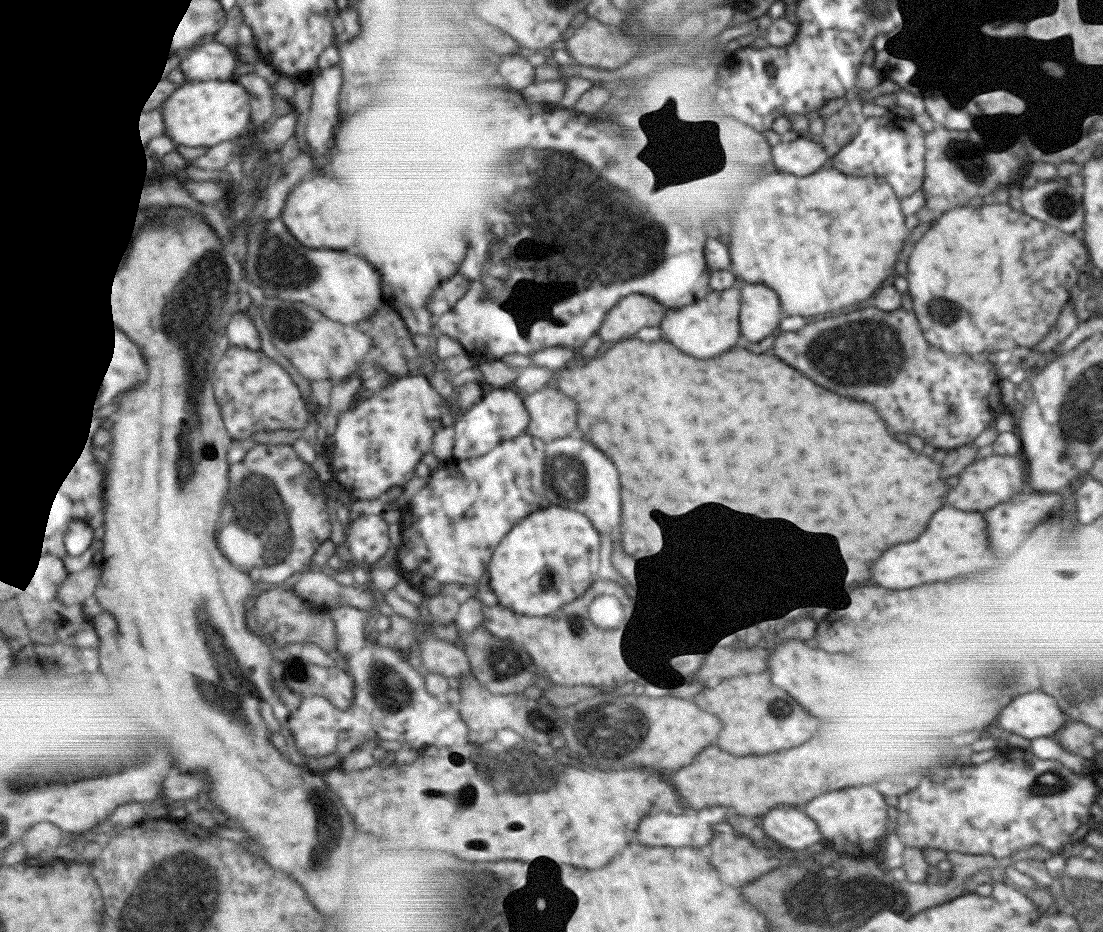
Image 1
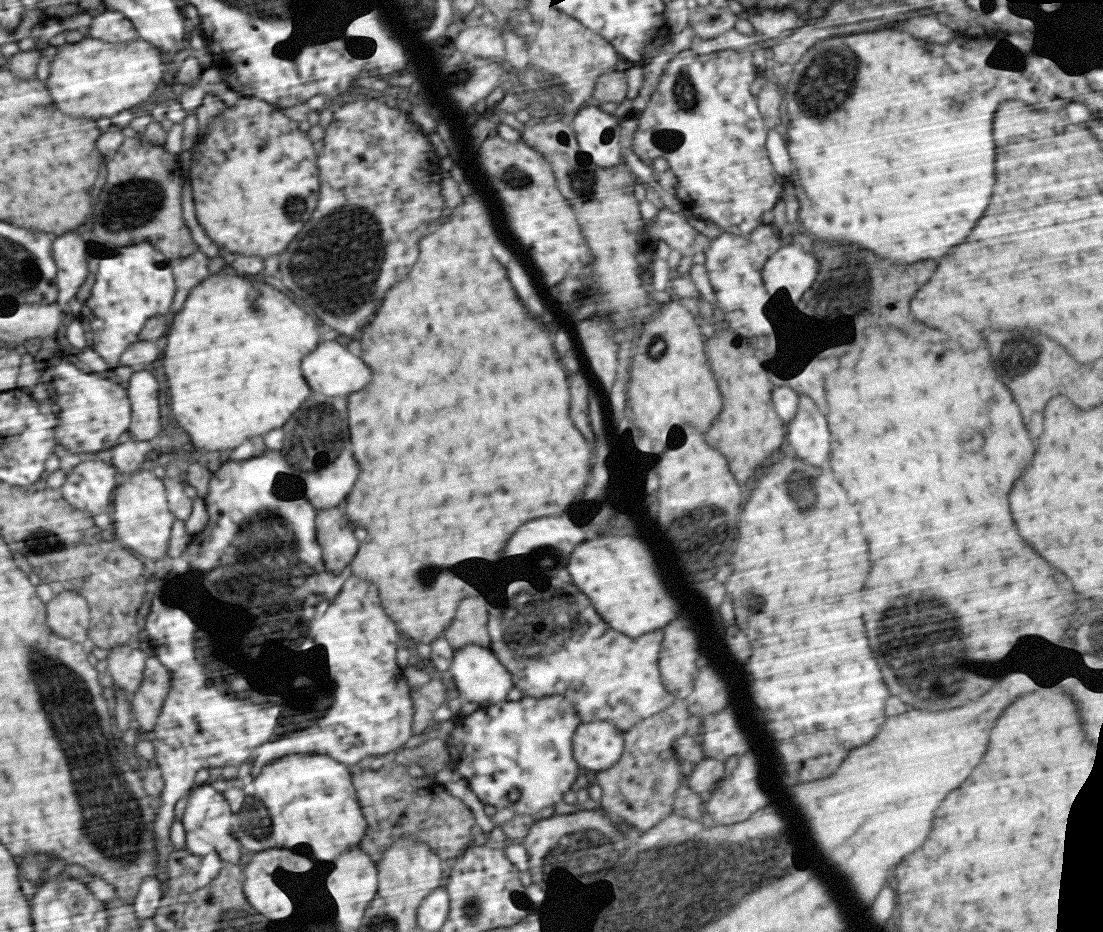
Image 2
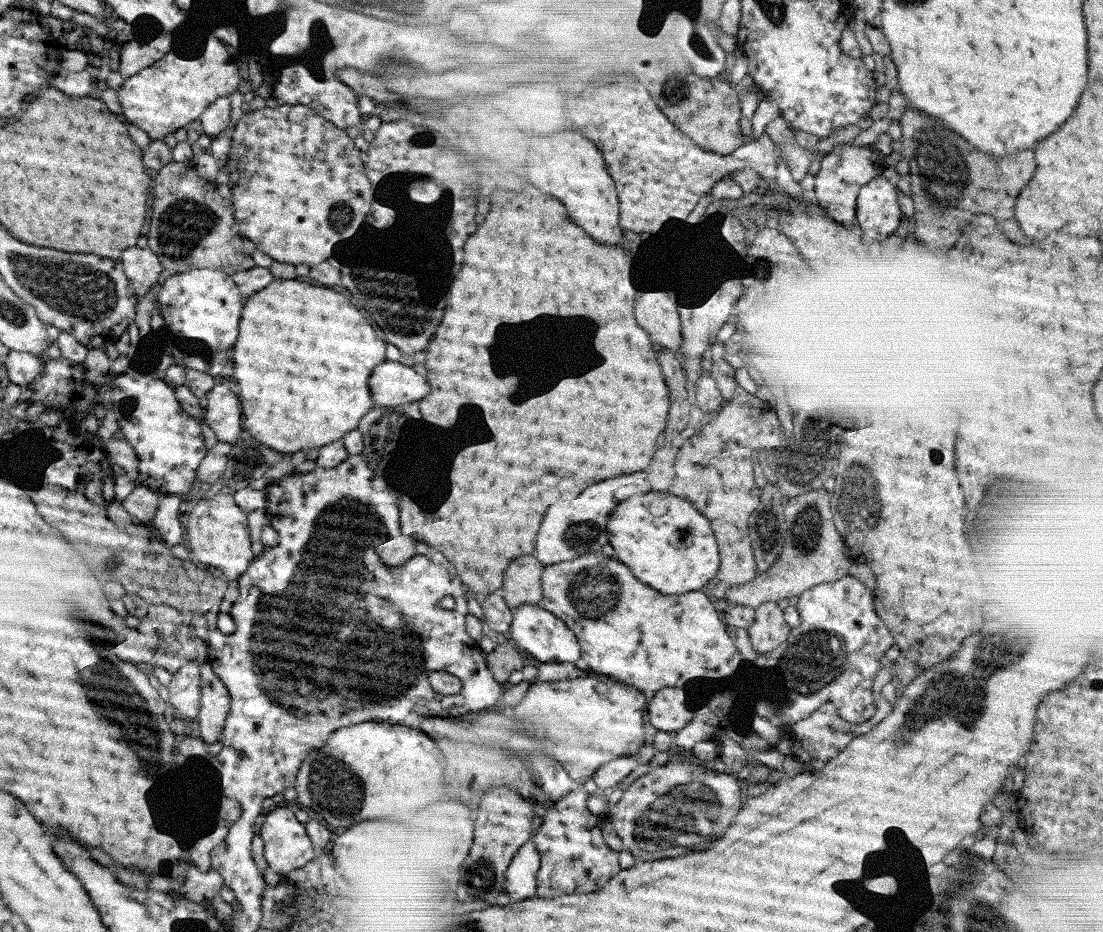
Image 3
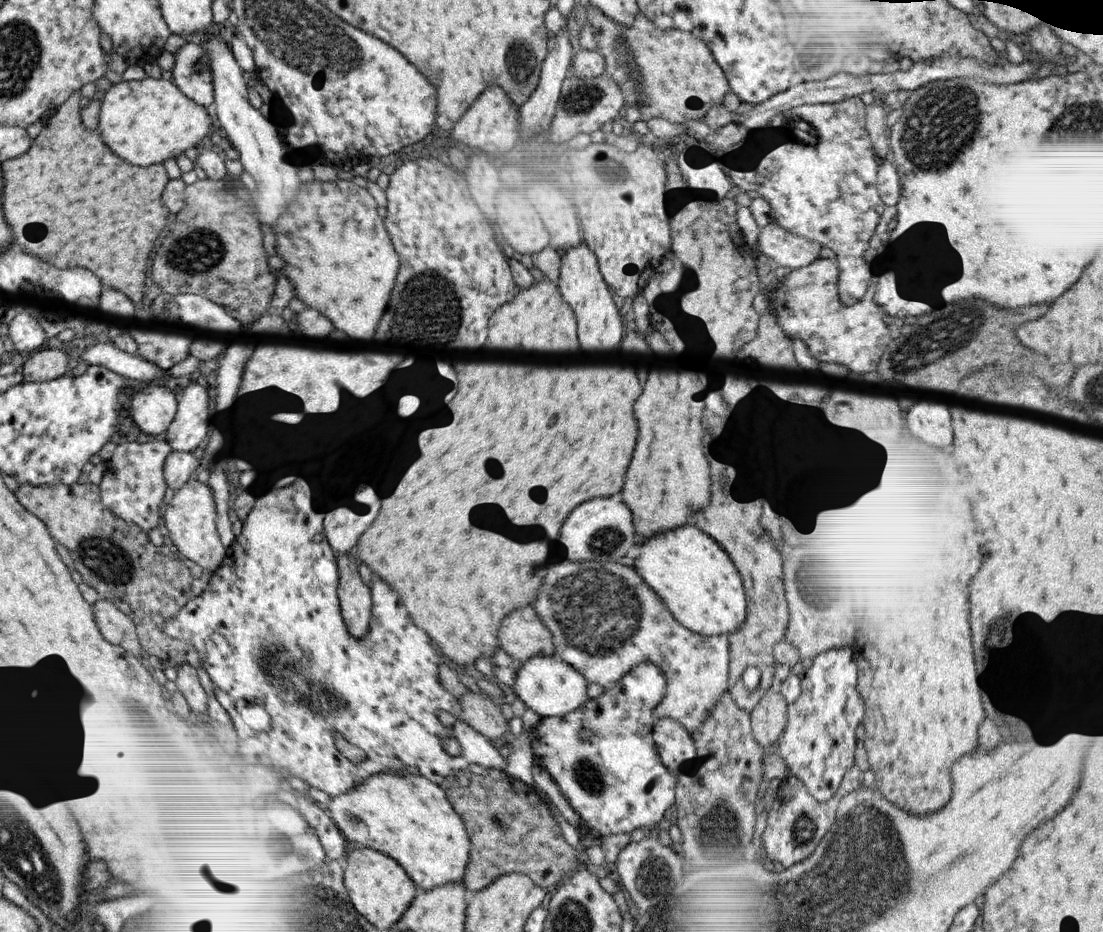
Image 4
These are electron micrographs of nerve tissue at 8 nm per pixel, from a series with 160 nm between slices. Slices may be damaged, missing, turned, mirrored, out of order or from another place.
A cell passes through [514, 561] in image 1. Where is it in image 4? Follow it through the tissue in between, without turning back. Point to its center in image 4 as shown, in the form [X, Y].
[695, 580]

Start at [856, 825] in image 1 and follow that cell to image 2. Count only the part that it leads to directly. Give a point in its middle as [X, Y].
[733, 263]

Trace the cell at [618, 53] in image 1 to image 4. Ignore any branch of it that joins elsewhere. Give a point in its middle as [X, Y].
[117, 628]

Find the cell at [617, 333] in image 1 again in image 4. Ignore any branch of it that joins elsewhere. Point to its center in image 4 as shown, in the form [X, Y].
[354, 597]

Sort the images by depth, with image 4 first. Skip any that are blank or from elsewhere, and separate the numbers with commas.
4, 2, 3, 1

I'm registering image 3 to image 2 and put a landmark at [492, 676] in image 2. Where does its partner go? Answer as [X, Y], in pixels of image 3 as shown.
[568, 643]

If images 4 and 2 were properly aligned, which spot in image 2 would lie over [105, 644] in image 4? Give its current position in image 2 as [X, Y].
[56, 641]

